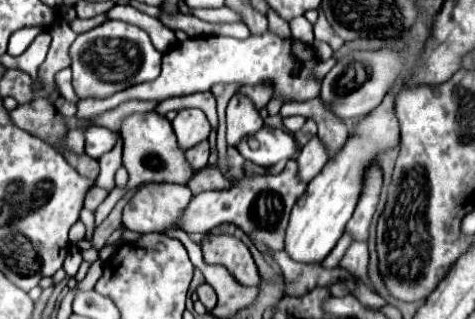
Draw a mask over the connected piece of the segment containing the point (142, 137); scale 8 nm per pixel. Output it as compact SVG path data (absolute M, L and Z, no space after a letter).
M146 112L146 114L132 114L124 120L120 136L124 140L124 156L122 164L130 174L128 186L124 190L114 188L107 198L99 205L94 212L95 227L98 227L110 214L117 202L132 188L144 184L144 182L176 182L176 184L188 184L196 170L188 164L184 150L178 146L178 140L172 132L172 124L156 114L156 112Z

